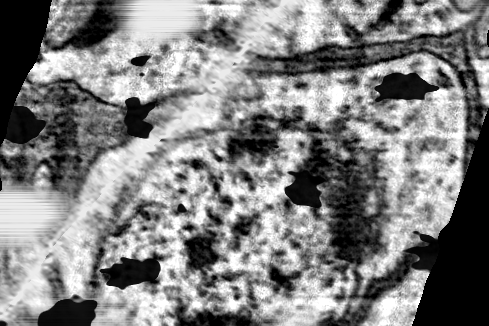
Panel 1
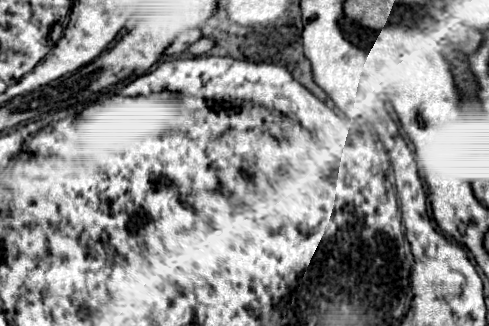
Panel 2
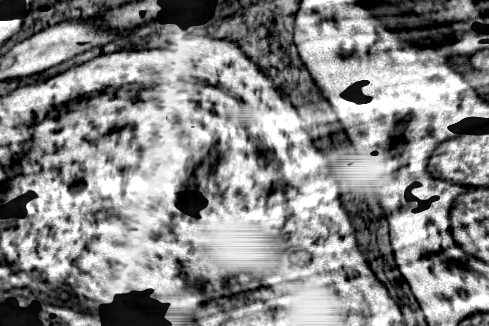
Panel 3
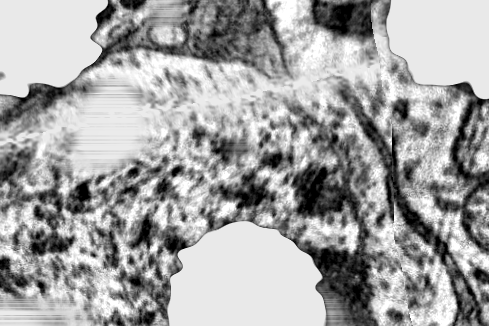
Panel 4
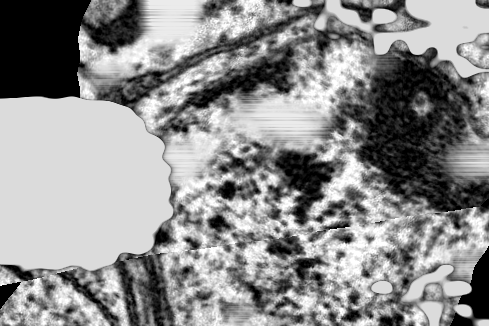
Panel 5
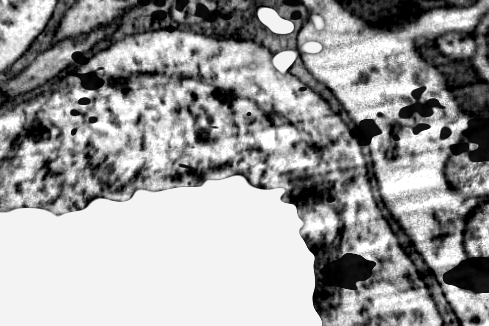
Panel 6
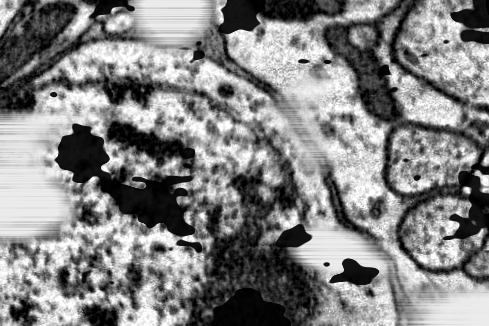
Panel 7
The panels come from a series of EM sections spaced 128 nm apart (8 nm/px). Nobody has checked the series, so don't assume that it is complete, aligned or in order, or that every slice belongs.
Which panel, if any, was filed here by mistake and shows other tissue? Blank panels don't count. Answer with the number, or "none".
none

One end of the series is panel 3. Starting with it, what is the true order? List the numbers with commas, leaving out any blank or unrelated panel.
3, 1, 6, 4, 7, 2, 5

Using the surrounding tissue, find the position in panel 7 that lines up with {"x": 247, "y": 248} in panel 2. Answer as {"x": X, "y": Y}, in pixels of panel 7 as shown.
{"x": 165, "y": 240}

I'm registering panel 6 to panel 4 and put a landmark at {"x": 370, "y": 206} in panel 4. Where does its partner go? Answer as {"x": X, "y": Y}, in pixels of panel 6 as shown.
{"x": 358, "y": 196}

